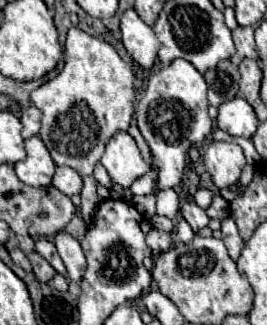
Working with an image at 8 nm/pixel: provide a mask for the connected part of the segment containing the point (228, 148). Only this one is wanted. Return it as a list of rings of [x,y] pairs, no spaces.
[[[212,141],[202,155],[206,171],[212,175],[218,189],[230,189],[238,183],[242,167],[246,165],[244,151],[236,143]]]

